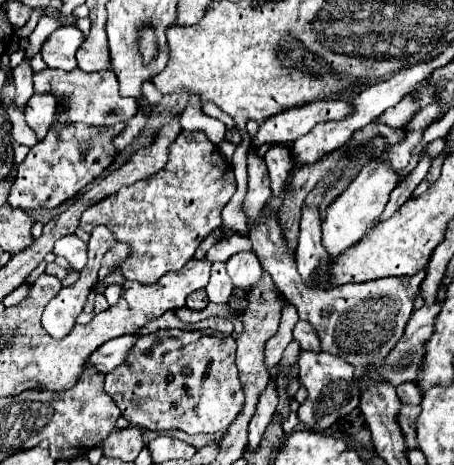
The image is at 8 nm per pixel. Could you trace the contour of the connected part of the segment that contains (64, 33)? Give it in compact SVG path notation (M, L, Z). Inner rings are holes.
M64 25L44 41L40 55L50 69L70 71L74 69L74 53L82 41L84 41L82 31L78 31L72 25Z

